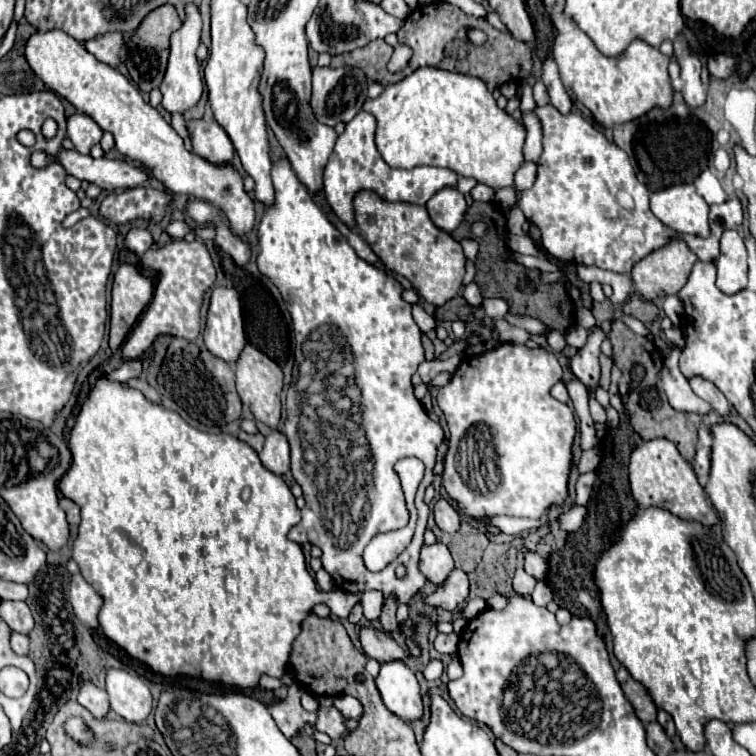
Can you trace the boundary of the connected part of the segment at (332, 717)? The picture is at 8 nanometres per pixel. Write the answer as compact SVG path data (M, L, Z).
M320 707L318 709L318 719L314 721L314 731L326 733L330 739L338 739L346 735L346 719L342 717L340 711L334 707Z

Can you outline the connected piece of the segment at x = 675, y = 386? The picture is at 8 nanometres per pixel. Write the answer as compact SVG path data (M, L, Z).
M674 348L672 355L664 361L660 369L660 383L662 389L670 401L670 405L678 411L692 411L698 415L706 415L710 411L710 405L702 401L688 385L688 379L682 375L678 369L678 357L681 355L681 349Z

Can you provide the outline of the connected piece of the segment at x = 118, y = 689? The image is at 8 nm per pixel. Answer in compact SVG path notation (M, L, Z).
M124 669L106 671L110 707L130 723L142 723L152 711L152 695L144 681Z

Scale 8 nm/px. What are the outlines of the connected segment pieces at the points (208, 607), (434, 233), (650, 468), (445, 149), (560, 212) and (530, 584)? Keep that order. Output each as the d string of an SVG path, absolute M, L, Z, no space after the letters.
M104 375L94 383L86 401L80 405L76 423L70 431L68 449L72 453L72 463L66 475L62 477L62 481L58 481L58 489L62 491L64 497L72 499L82 511L82 521L72 547L72 559L78 563L82 577L96 589L96 593L104 601L98 613L98 623L104 635L112 639L116 645L120 645L134 659L150 665L156 673L166 677L172 677L172 675L202 677L202 679L220 681L232 687L256 687L260 675L282 677L286 673L288 655L296 635L300 633L300 623L316 603L329 605L331 613L340 619L348 618L350 609L356 603L362 603L364 617L370 623L379 618L384 605L382 591L368 591L362 595L352 595L338 587L329 593L318 591L312 575L306 569L306 559L300 545L286 537L290 527L300 521L300 509L296 507L296 499L290 487L284 483L284 479L268 471L260 463L258 453L248 443L228 433L214 435L214 433L198 431L192 425L188 425L176 411L166 409L158 403L152 403L142 395L142 391L128 387L126 383L120 383L120 381L112 381Z
M358 191L352 205L360 237L368 241L372 251L382 259L388 269L406 277L426 303L440 307L452 297L456 297L462 287L466 265L462 247L458 241L454 241L448 233L440 231L430 221L422 205L400 201L390 203L378 197L374 191Z
M650 439L642 441L630 455L630 489L640 507L662 507L680 519L698 521L702 525L712 527L718 517L712 505L706 499L704 489L698 485L692 465L678 453L676 445L668 439Z
M420 67L402 81L388 85L376 99L367 99L364 111L372 113L378 121L376 147L390 167L412 169L418 165L436 165L452 169L462 177L474 177L478 183L492 189L500 189L512 187L514 173L524 163L522 145L526 139L526 127L496 105L492 93L478 77L444 71L438 67Z
M544 105L536 107L534 113L542 125L544 151L538 159L538 175L534 185L522 191L520 209L528 221L540 227L542 248L558 261L596 265L616 273L630 273L640 259L644 259L654 249L664 247L672 233L650 213L650 191L638 181L628 155L618 145L610 143L606 135L588 123L578 111L562 115L552 105Z
M522 567L516 569L516 573L514 573L514 581L516 581L516 593L522 595L522 597L528 597L528 595L532 593L534 585L536 585L536 579L530 577Z

